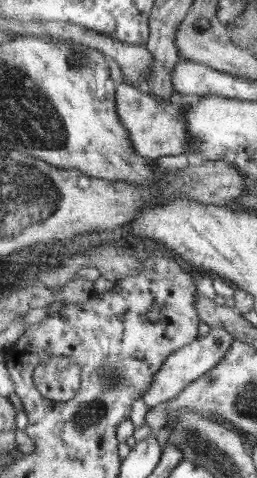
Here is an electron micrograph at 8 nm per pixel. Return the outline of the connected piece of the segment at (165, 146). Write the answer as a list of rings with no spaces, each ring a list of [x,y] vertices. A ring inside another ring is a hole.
[[[126,83],[117,85],[118,114],[120,121],[131,134],[133,148],[138,156],[148,159],[158,159],[175,155],[188,155],[191,148],[193,134],[189,132],[187,120],[183,118],[185,111],[193,104],[194,100],[180,98],[176,104],[169,100],[159,100],[150,91],[143,88],[135,88]]]

